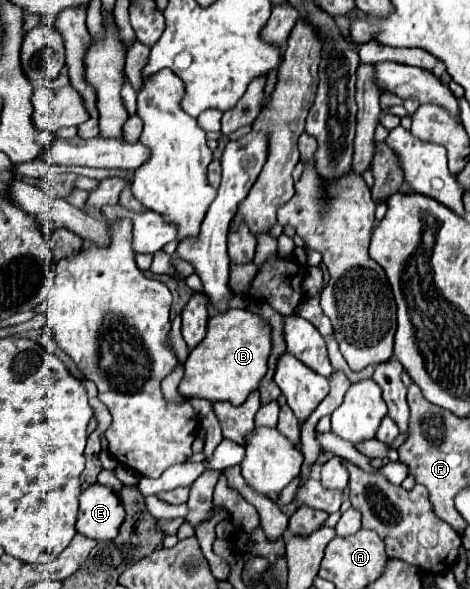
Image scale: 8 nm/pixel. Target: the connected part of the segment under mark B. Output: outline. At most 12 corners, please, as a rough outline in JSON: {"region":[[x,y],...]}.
{"region":[[250,310],[208,322],[182,396],[240,406],[268,370],[270,324]]}

